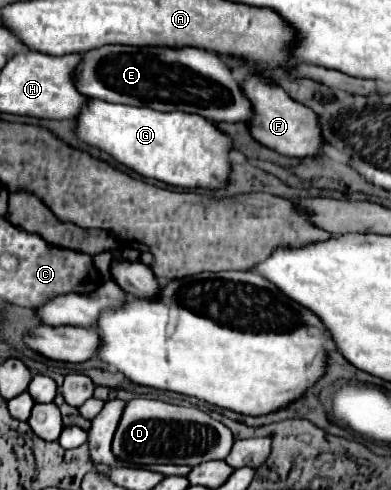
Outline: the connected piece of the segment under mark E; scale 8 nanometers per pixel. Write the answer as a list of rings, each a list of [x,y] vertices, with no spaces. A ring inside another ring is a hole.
[[[103,45],[99,49],[83,51],[79,61],[75,87],[85,97],[103,99],[123,105],[145,105],[157,111],[185,111],[197,113],[209,121],[247,121],[251,117],[251,103],[243,97],[239,83],[233,79],[229,67],[211,51],[197,47],[129,47]]]

